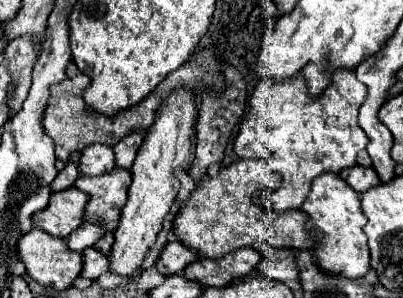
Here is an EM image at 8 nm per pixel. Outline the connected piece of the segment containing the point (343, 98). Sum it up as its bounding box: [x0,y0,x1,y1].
[233,70,369,214]

